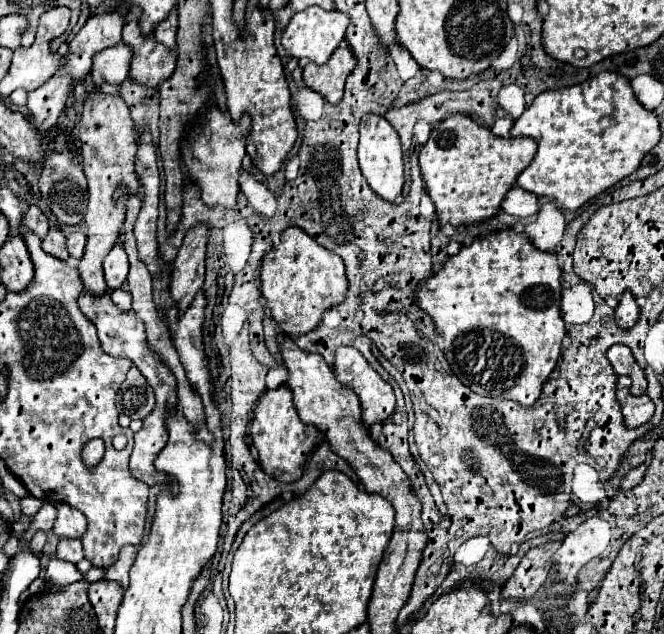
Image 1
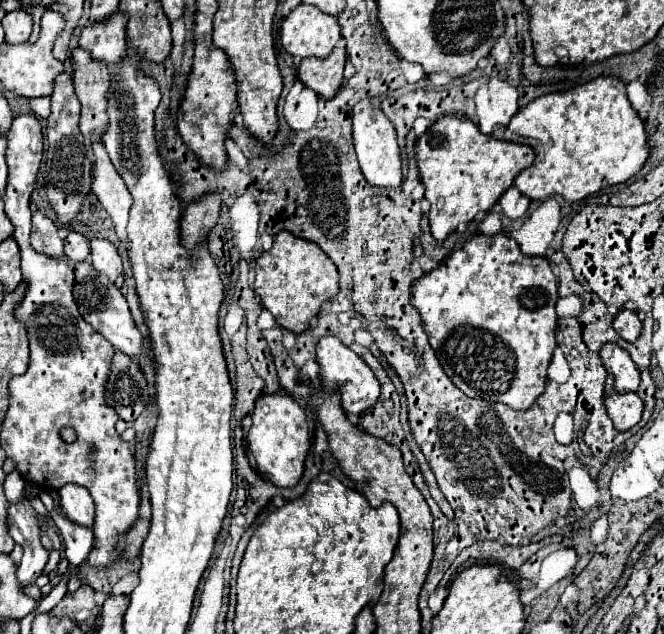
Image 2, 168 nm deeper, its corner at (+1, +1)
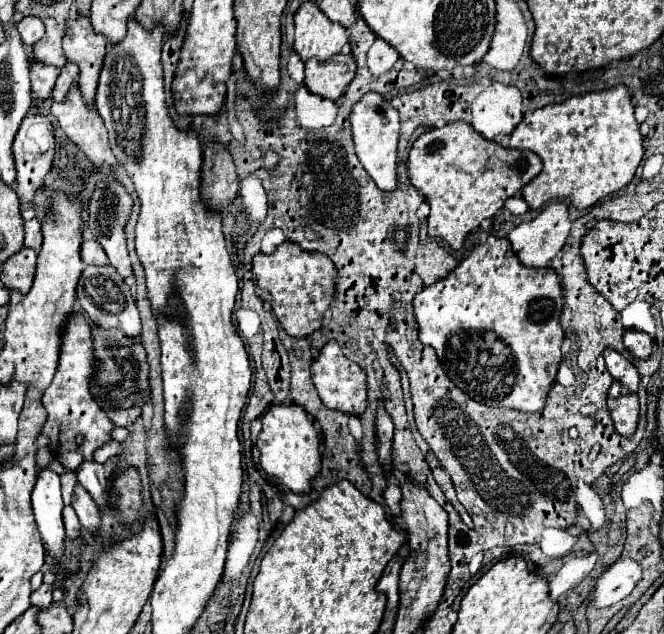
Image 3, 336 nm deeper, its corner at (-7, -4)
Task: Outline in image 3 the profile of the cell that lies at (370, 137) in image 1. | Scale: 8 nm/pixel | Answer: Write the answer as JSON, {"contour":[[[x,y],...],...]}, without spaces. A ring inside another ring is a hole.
{"contour":[[[367,92],[351,110],[351,132],[357,156],[381,190],[397,188],[397,140],[399,140],[399,112],[377,92]]]}

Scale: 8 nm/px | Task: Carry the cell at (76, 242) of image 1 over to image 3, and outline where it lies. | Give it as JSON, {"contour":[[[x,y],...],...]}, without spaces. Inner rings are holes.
{"contour":[[[87,240],[83,242],[81,246],[81,258],[83,258],[83,264],[109,264],[107,260],[107,254],[105,250],[99,246],[97,240]]]}

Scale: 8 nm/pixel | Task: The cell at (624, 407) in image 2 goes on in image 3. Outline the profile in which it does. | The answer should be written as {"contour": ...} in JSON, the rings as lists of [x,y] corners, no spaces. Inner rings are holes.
{"contour":[[[613,382],[609,388],[609,412],[615,424],[615,430],[621,436],[633,436],[635,428],[637,428],[637,420],[639,420],[639,400],[637,394],[627,394],[623,396],[621,392],[621,382]]]}

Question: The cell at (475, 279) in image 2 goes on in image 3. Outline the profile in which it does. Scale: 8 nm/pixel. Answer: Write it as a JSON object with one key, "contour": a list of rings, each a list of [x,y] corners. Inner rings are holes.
{"contour":[[[489,236],[447,278],[439,280],[439,282],[423,288],[419,294],[415,294],[413,308],[415,308],[417,328],[419,328],[419,340],[423,344],[429,344],[429,346],[435,348],[437,358],[441,362],[445,374],[453,380],[453,384],[457,388],[461,388],[465,394],[469,394],[473,400],[477,400],[485,406],[505,406],[505,408],[513,408],[513,410],[521,410],[521,412],[541,412],[543,410],[547,392],[555,384],[555,374],[557,374],[559,362],[563,358],[561,344],[563,344],[563,338],[565,338],[565,332],[559,324],[559,316],[561,316],[561,308],[563,308],[561,282],[559,282],[557,274],[551,268],[525,268],[525,266],[521,266],[521,262],[517,262],[517,254],[513,254],[513,248],[509,246],[507,238]]]}

